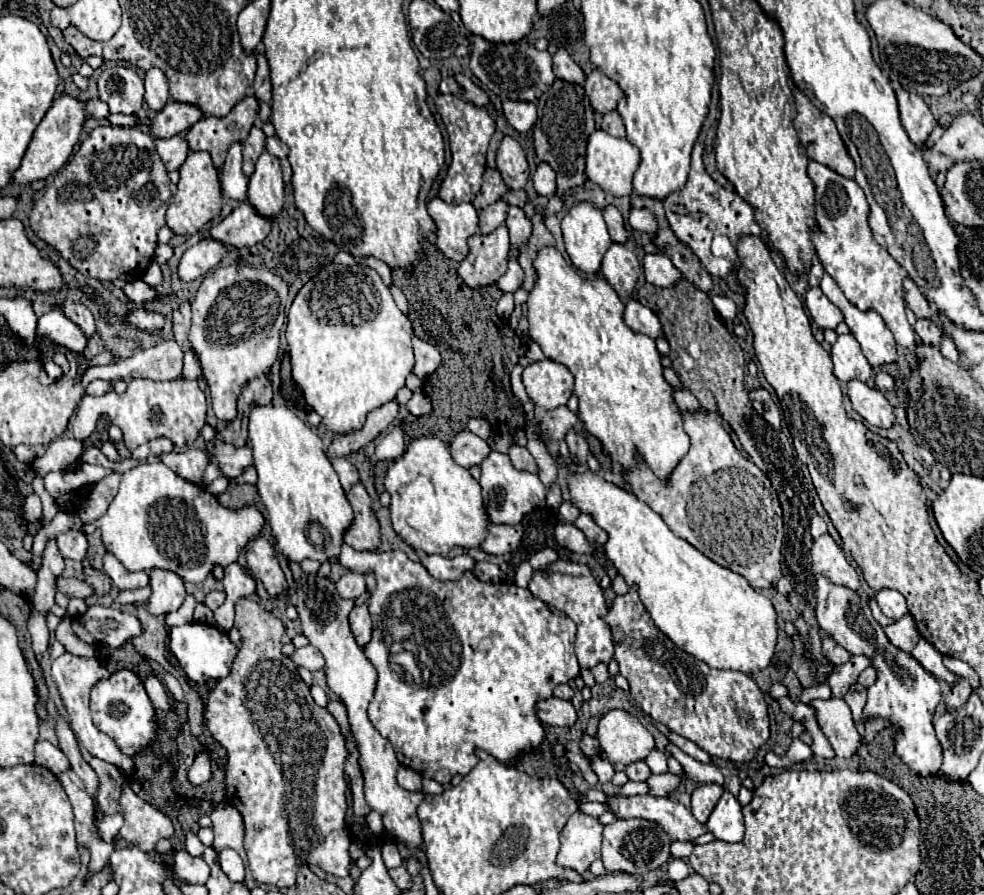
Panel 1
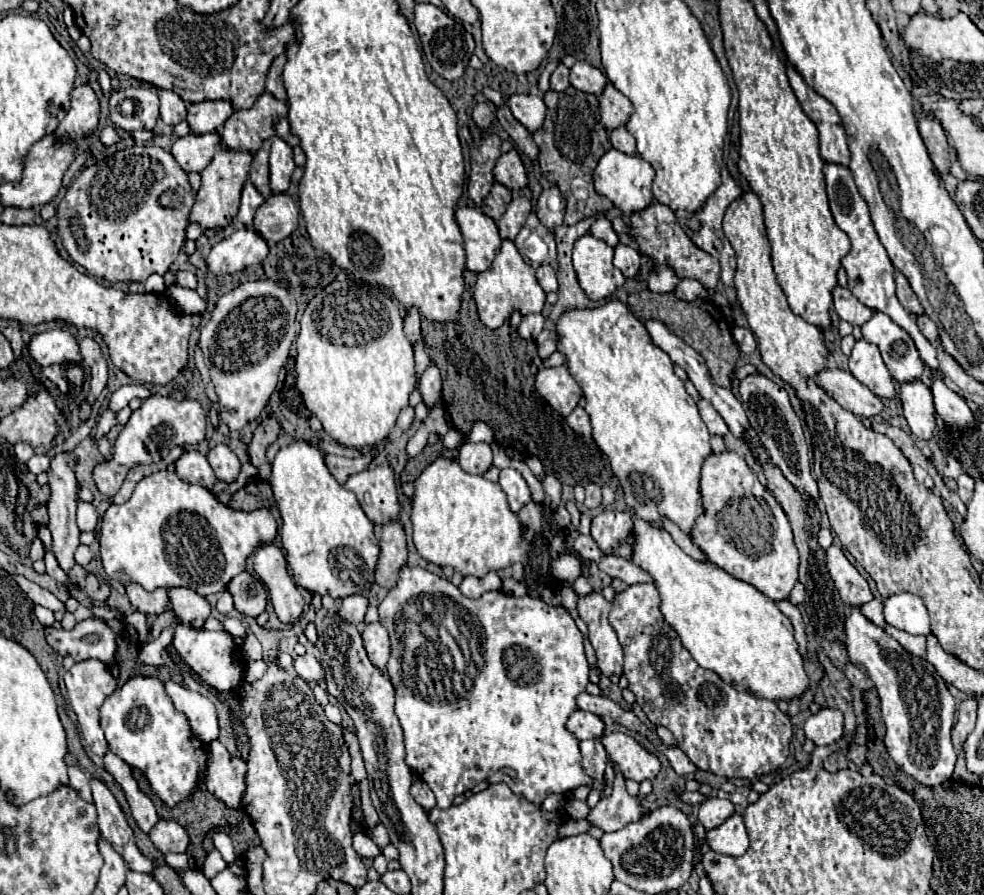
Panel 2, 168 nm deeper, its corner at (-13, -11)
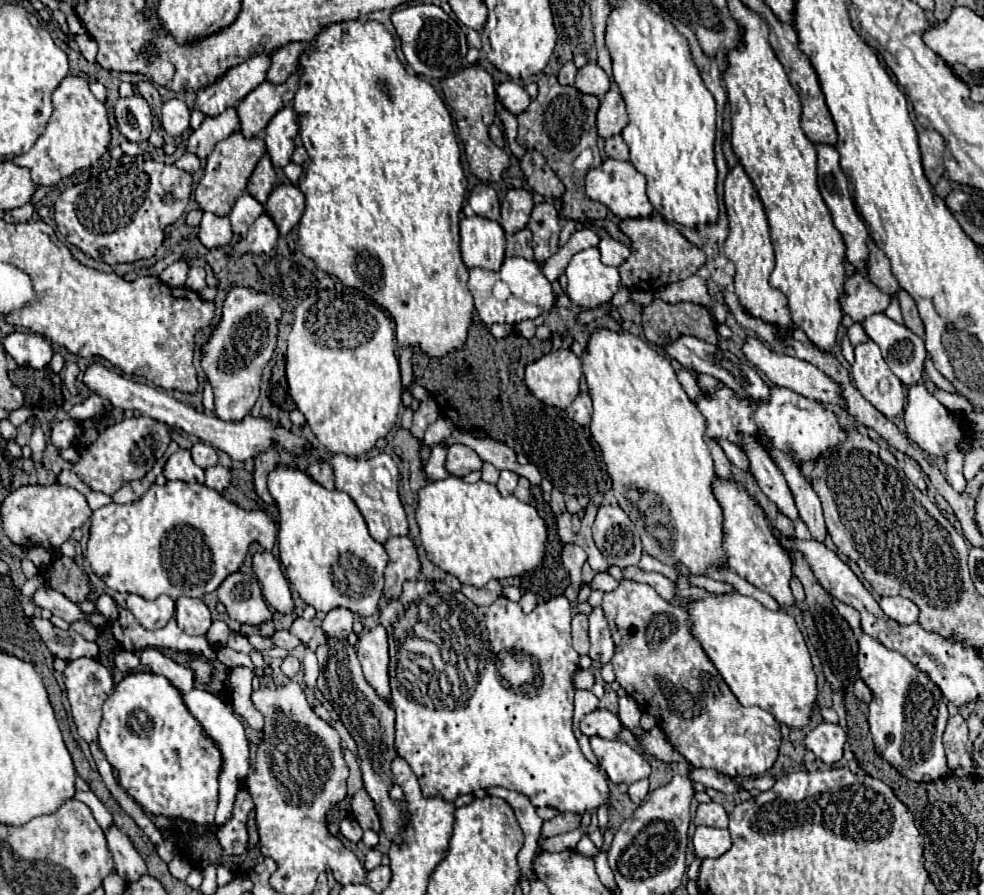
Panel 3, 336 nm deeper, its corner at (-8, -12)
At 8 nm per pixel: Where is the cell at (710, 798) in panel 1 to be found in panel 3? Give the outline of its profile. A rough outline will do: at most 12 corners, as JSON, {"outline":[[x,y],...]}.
{"outline":[[716,802],[700,804],[696,826],[728,828],[728,814]]}

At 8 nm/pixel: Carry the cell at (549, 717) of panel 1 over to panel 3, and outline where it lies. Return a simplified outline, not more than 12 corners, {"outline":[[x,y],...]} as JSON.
{"outline":[[608,710],[582,718],[580,732],[588,738],[614,740],[620,718]]}

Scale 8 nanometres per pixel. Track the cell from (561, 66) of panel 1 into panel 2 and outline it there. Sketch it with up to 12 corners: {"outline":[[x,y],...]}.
{"outline":[[587,61],[571,67],[571,85],[601,95],[607,75]]}

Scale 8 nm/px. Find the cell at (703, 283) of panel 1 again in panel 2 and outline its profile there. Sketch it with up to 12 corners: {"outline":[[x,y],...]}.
{"outline":[[653,201],[631,215],[629,237],[655,267],[719,281],[719,261],[699,249],[675,213]]}

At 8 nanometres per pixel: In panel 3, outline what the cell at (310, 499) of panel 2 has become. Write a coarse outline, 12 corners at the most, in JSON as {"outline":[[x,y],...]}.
{"outline":[[296,464],[268,490],[280,562],[300,598],[362,618],[384,546],[354,500]]}

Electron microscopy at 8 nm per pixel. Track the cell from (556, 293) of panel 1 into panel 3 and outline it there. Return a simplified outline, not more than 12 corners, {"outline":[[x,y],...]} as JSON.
{"outline":[[596,328],[590,434],[644,552],[724,564],[706,422],[670,360]]}

